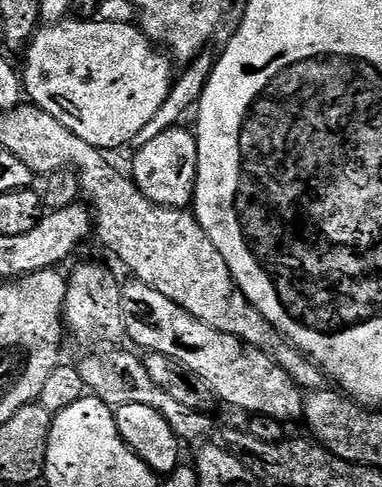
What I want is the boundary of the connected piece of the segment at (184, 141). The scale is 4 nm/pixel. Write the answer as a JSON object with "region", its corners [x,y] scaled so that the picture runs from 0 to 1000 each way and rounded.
{"region":[[[479,257],[448,259],[435,271],[424,271],[393,296],[372,296],[353,310],[346,324],[346,349],[340,363],[353,374],[372,402],[403,419],[424,419],[469,431],[500,425],[513,402],[513,355],[518,353],[518,296],[510,273],[500,265],[482,267]]]}

